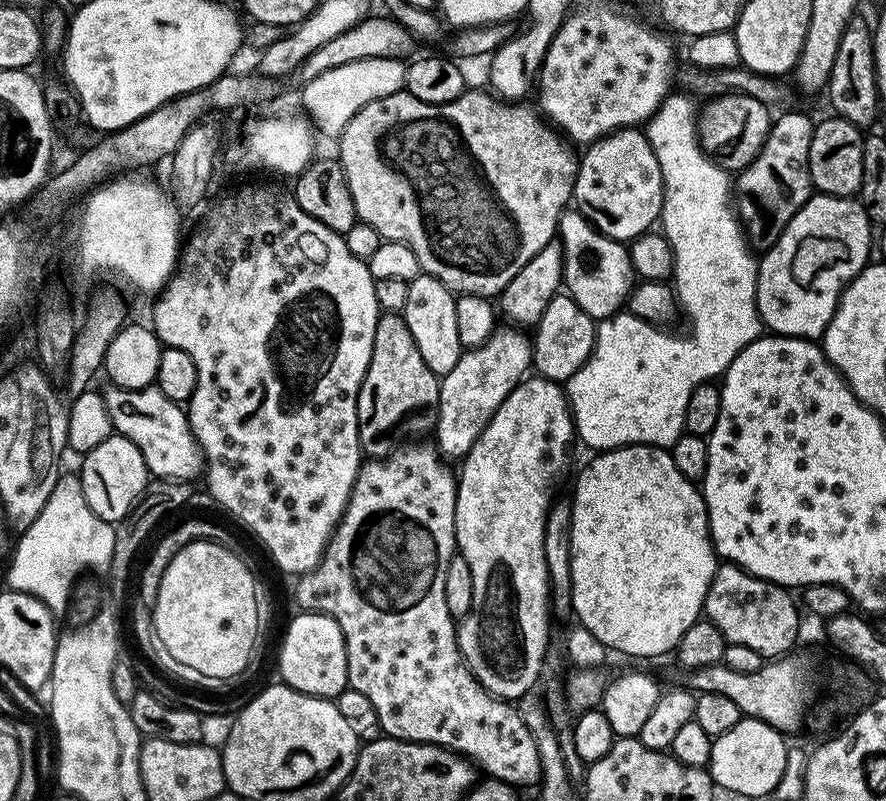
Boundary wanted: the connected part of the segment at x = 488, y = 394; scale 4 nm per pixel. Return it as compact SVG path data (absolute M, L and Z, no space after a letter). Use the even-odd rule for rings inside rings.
M497 327L491 338L480 347L461 351L458 362L454 362L454 370L440 377L434 443L440 455L449 461L459 461L472 449L494 410L502 406L506 394L510 394L510 390L514 390L514 386L525 379L533 367L531 339L527 335L524 337L519 327L504 327L508 328Z

